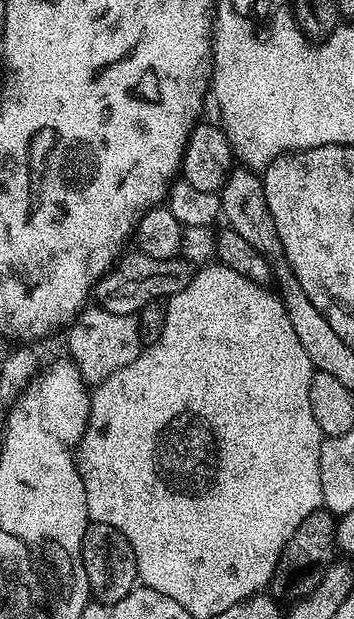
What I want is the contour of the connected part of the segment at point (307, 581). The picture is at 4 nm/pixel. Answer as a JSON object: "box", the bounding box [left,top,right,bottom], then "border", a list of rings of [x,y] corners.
{"box":[269,507,336,603],"border":[[[322,507],[313,511],[313,515],[305,515],[305,519],[301,519],[297,531],[293,531],[293,535],[285,543],[275,568],[275,576],[271,578],[269,589],[276,598],[284,602],[287,600],[287,603],[301,600],[321,583],[327,568],[336,564],[335,523],[336,518]]]}

